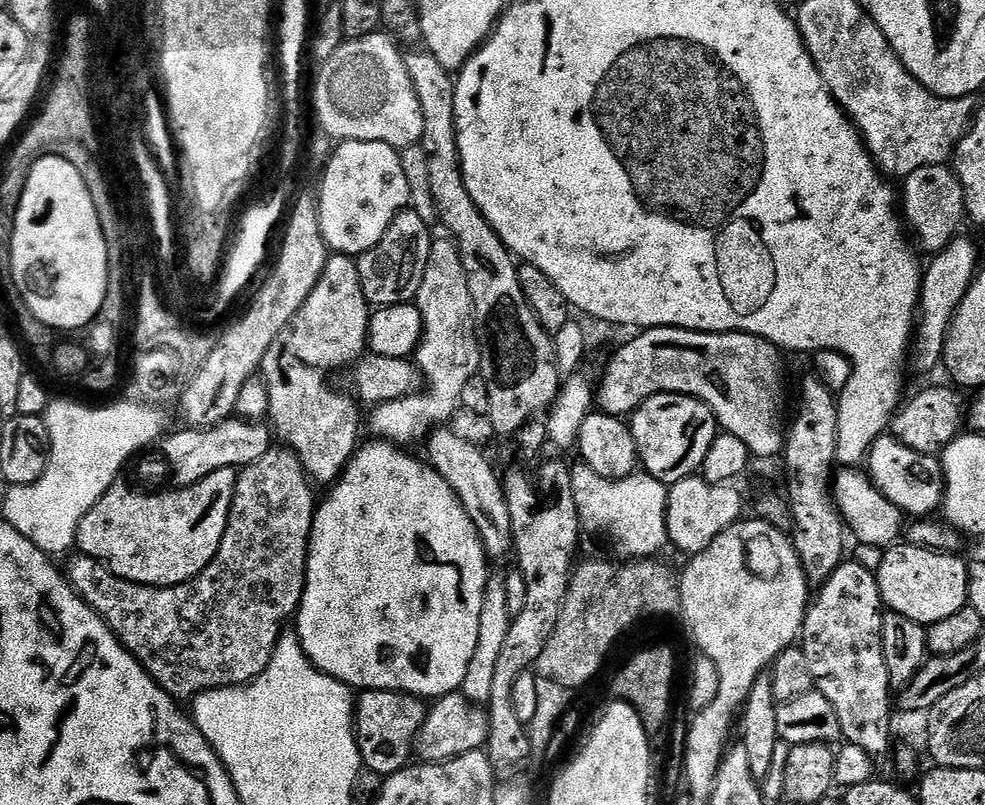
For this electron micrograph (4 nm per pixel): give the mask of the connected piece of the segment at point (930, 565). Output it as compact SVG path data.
M907 542L889 547L882 566L875 572L885 609L925 626L958 614L968 604L968 564L960 558L951 552L935 552Z

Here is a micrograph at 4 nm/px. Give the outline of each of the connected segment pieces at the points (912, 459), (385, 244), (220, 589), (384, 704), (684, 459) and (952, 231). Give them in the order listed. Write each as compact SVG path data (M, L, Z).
M879 436L872 443L866 461L867 475L871 476L873 484L894 506L912 518L926 518L941 507L944 502L944 466L936 456L918 454L910 450L910 446L902 446L891 436Z
M413 210L400 212L390 222L382 242L366 250L356 260L360 270L360 281L369 303L374 306L391 306L415 301L426 274L426 266L432 257L434 233L428 224Z
M284 446L273 447L272 451L262 454L258 462L248 464L239 469L236 477L236 497L232 500L230 519L226 526L226 534L220 543L220 549L215 558L200 571L199 576L193 580L187 580L185 584L176 584L172 588L151 588L149 584L135 584L129 580L124 580L121 576L115 576L105 565L95 561L91 556L76 554L71 557L66 575L73 588L97 609L101 616L107 620L112 629L124 641L129 649L135 650L141 657L149 656L146 666L150 672L158 679L173 697L188 696L195 697L202 692L209 692L215 688L229 688L232 684L248 684L270 666L272 656L276 652L277 644L281 643L284 632L283 620L291 621L295 617L296 611L300 609L302 594L304 593L304 583L308 580L308 556L309 544L312 541L312 520L316 517L318 507L317 489L310 479L308 471L304 469L304 463L295 452Z
M361 691L356 710L356 731L363 767L377 772L380 778L393 776L398 770L409 767L411 760L408 759L414 756L414 741L420 735L429 709L421 697L411 696L408 692Z
M660 392L641 402L631 413L630 427L640 448L643 471L667 486L697 475L718 435L715 413L701 400L677 392Z
M947 163L931 164L914 170L903 177L902 216L916 231L920 244L929 254L944 251L953 240L957 239L960 223L966 220L964 210L964 191L962 182Z

